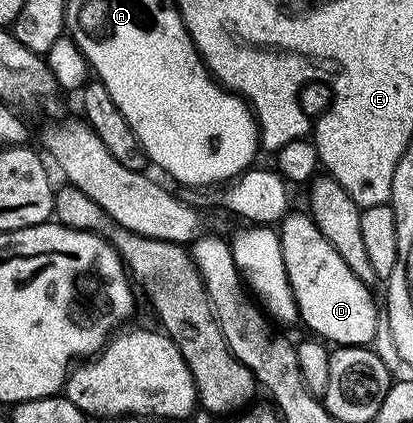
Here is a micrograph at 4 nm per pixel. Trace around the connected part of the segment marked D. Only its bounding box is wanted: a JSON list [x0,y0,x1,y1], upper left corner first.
[279,212,377,346]

